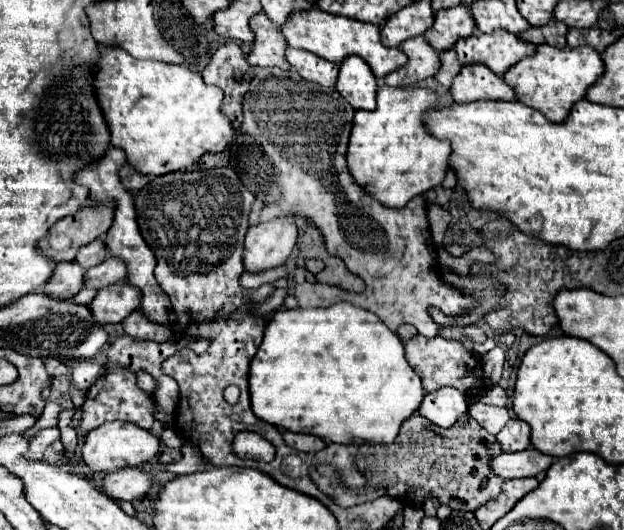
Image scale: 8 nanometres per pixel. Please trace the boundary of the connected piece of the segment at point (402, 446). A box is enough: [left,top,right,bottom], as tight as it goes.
[356,412,504,510]

